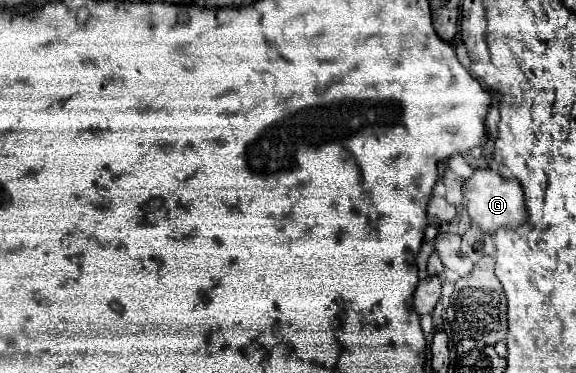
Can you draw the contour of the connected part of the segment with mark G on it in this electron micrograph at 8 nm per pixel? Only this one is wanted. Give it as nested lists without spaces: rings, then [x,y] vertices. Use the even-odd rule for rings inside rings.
[[[475,170],[463,186],[463,204],[467,206],[471,222],[485,234],[495,234],[497,228],[515,230],[529,218],[525,208],[525,196],[517,180],[503,180],[493,170]]]

